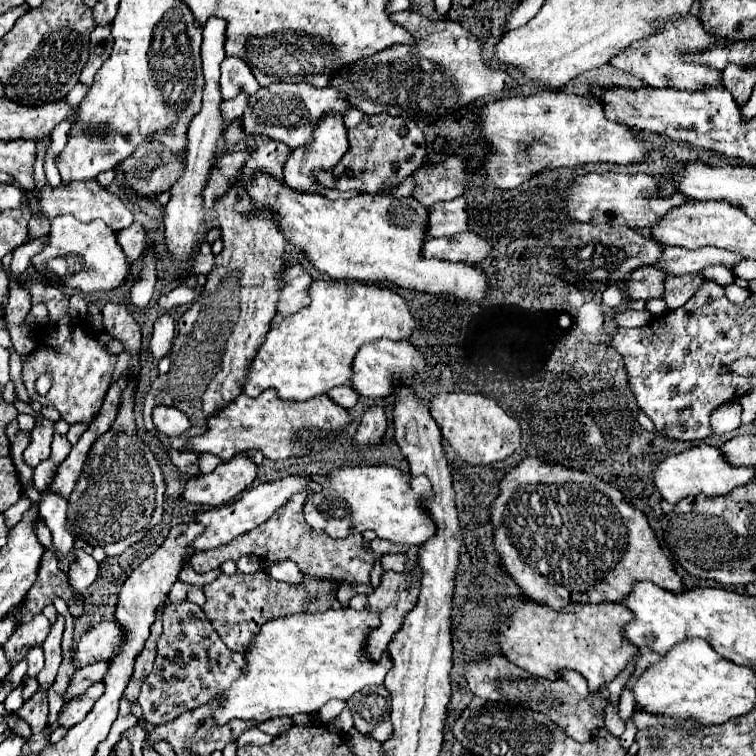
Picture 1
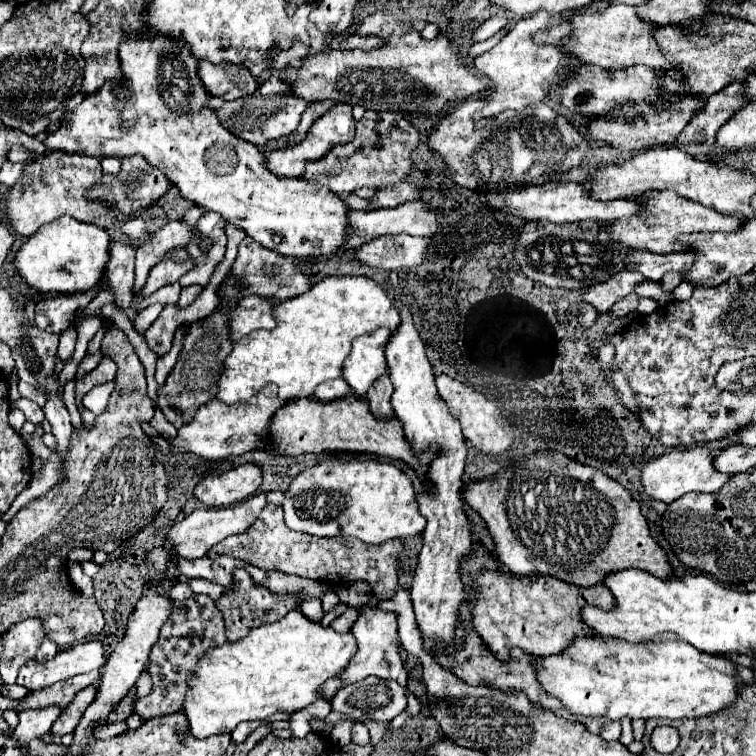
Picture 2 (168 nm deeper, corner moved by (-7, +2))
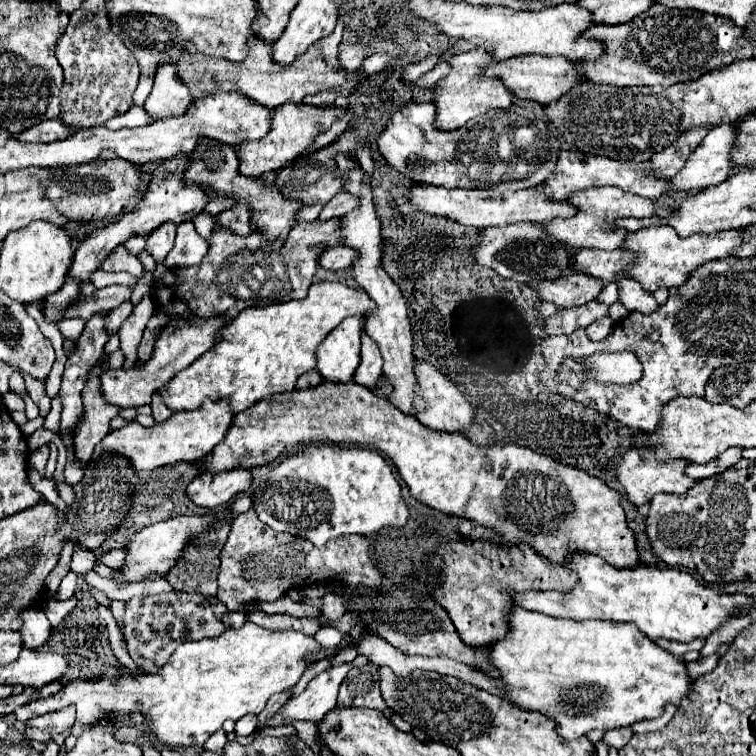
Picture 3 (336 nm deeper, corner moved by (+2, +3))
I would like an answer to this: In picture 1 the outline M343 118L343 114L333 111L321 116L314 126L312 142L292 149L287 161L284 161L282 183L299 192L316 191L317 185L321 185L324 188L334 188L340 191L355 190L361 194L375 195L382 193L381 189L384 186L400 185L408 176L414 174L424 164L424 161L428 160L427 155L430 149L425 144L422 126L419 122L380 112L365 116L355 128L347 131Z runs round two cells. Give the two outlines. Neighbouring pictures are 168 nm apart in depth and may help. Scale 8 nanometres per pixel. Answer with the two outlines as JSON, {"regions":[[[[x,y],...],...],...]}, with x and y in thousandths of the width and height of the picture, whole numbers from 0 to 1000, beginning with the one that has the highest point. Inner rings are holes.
{"regions":[[[[440,147],[425,153],[422,161],[415,167],[413,188],[386,197],[380,213],[376,213],[373,242],[396,254],[418,253],[421,242],[417,238],[417,226],[442,222],[462,197],[460,173],[454,156],[454,151]]],[[[512,148],[483,153],[470,169],[460,172],[460,189],[459,202],[442,222],[417,226],[417,238],[425,247],[450,253],[470,251],[489,258],[505,255],[508,246],[526,246],[548,230],[566,212],[569,198],[562,190],[554,161],[517,153]]]]}

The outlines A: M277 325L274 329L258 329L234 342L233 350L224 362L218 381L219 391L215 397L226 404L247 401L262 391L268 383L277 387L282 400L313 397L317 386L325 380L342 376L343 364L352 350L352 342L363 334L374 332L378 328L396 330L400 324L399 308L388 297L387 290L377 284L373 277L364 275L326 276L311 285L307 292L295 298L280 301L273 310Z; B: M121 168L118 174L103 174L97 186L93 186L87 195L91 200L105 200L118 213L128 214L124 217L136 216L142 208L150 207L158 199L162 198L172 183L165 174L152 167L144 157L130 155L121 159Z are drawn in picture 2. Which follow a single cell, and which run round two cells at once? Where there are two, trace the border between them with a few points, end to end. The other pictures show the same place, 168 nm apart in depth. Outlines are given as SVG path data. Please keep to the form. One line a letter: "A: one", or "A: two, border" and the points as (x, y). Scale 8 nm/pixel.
A: one
B: one

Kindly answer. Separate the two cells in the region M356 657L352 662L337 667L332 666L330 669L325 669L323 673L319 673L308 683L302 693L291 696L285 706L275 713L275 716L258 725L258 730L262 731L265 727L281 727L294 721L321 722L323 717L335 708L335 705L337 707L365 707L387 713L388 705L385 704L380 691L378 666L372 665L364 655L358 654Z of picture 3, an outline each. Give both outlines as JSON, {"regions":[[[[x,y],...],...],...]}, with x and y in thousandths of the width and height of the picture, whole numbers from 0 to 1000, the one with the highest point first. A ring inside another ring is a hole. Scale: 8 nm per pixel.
{"regions":[[[[474,865],[468,874],[447,880],[446,882],[439,881],[437,885],[430,885],[427,890],[422,890],[396,919],[385,921],[377,934],[374,934],[368,943],[358,951],[352,952],[347,958],[341,959],[341,966],[347,967],[351,962],[372,962],[372,959],[382,959],[389,954],[393,955],[425,955],[430,946],[434,946],[439,938],[446,933],[447,917],[450,906],[456,898],[459,890],[467,884],[481,884],[483,880],[488,878],[488,873],[481,866]]],[[[488,876],[481,884],[464,885],[450,906],[446,935],[483,935],[512,943],[504,921],[500,881]]]]}

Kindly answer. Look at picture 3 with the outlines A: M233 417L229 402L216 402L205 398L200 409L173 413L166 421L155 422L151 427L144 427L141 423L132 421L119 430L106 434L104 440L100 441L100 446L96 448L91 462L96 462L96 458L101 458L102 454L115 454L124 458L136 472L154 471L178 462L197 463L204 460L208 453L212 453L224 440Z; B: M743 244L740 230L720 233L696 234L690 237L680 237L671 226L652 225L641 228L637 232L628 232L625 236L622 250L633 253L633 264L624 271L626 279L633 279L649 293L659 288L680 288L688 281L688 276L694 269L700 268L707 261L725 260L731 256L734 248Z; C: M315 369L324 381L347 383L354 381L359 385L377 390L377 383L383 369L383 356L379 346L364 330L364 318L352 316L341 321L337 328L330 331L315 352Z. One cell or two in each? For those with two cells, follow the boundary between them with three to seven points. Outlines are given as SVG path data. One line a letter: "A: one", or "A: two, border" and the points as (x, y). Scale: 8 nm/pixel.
A: one
B: one
C: two, border (363, 329), (360, 337), (359, 361), (354, 371), (353, 380)

